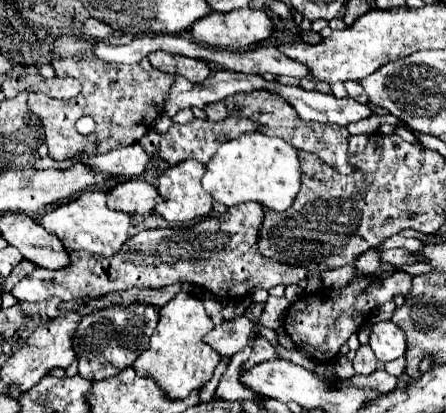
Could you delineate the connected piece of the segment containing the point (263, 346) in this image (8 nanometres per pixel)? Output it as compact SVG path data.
M257 336L255 342L253 342L253 354L251 354L251 358L247 362L241 364L241 370L247 372L255 364L261 364L261 362L272 360L276 357L278 358L278 355L275 352L274 346L263 338L263 336Z

